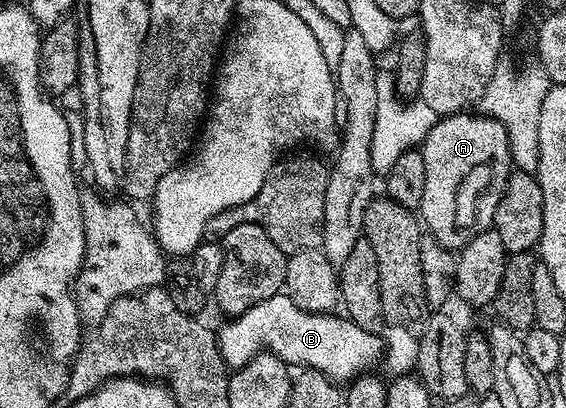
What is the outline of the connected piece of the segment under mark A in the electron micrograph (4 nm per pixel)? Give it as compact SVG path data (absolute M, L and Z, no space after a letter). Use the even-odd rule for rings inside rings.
M471 113L442 115L419 148L426 167L419 216L424 227L450 250L461 249L473 235L492 225L505 181L515 168L505 127L495 118Z

